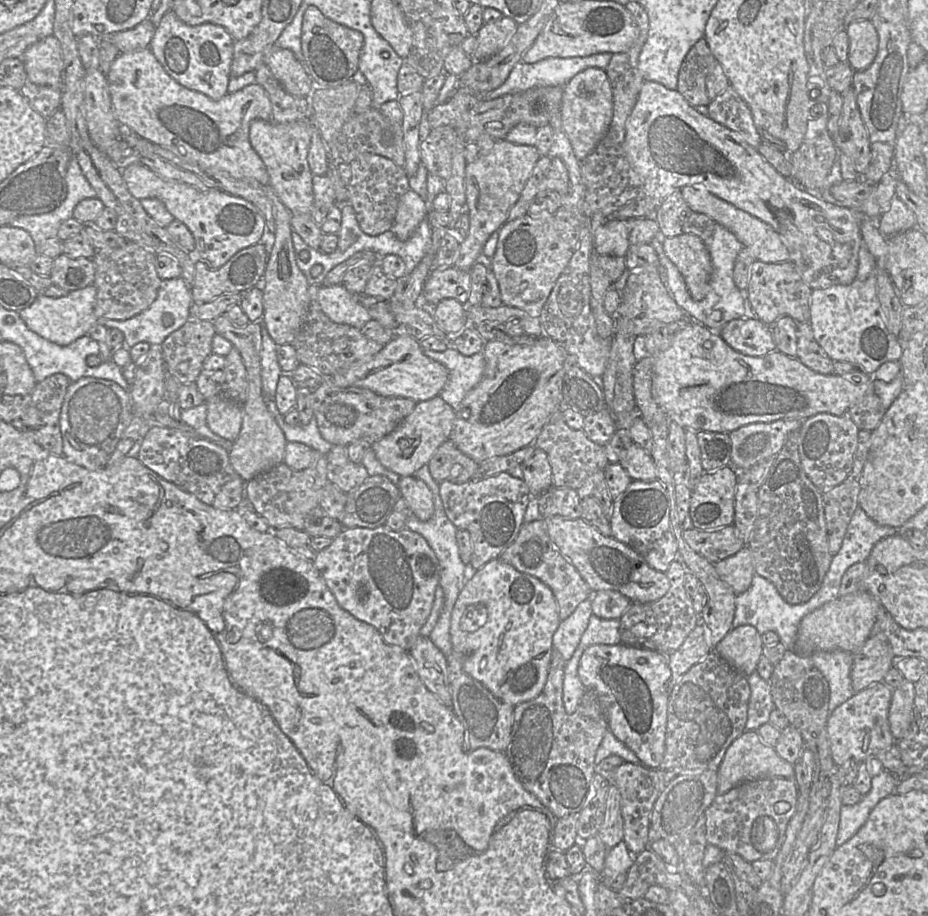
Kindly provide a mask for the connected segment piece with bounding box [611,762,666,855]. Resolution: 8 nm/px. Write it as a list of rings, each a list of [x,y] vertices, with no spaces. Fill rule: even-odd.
[[[622,763],[611,774],[613,785],[616,786],[621,797],[621,815],[623,818],[623,842],[629,852],[636,855],[650,846],[649,827],[653,806],[664,789],[666,770],[646,767],[642,763]]]

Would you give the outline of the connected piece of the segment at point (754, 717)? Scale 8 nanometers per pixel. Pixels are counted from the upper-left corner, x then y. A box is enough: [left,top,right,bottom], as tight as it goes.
[745,672,776,731]

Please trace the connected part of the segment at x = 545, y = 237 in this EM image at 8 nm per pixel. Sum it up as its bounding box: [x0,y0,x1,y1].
[490,213,574,317]

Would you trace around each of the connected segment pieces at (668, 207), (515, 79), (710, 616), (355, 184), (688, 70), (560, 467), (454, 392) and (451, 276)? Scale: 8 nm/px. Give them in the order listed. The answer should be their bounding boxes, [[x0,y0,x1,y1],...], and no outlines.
[[646,191,715,244],[480,52,612,100],[678,540,737,647],[338,153,410,236],[676,38,718,107],[532,408,610,489],[423,346,486,410],[423,266,471,307]]

